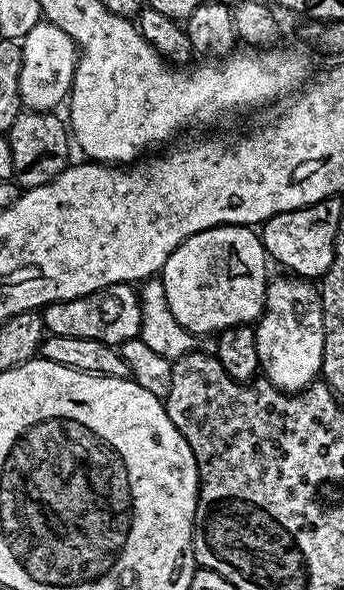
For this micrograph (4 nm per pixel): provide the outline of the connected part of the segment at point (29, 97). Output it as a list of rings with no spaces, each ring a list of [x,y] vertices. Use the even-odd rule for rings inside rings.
[[[41,21],[27,32],[27,36],[20,39],[21,51],[23,52],[23,68],[19,71],[19,96],[21,104],[25,110],[44,110],[46,112],[56,111],[57,105],[64,103],[69,97],[69,90],[73,87],[73,77],[77,71],[77,55],[79,53],[77,46],[63,32],[63,28],[55,28],[55,24],[47,21]]]

